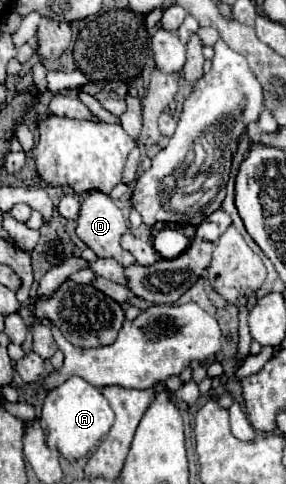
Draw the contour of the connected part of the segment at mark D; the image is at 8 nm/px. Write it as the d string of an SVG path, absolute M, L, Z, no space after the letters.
M91 191L83 199L81 211L79 211L79 217L77 217L77 235L89 249L95 251L95 255L99 259L109 259L111 257L111 259L119 261L121 265L133 265L135 263L135 257L119 245L119 239L125 231L127 231L127 223L123 219L123 213L119 211L119 207L113 203L113 199L107 193Z

